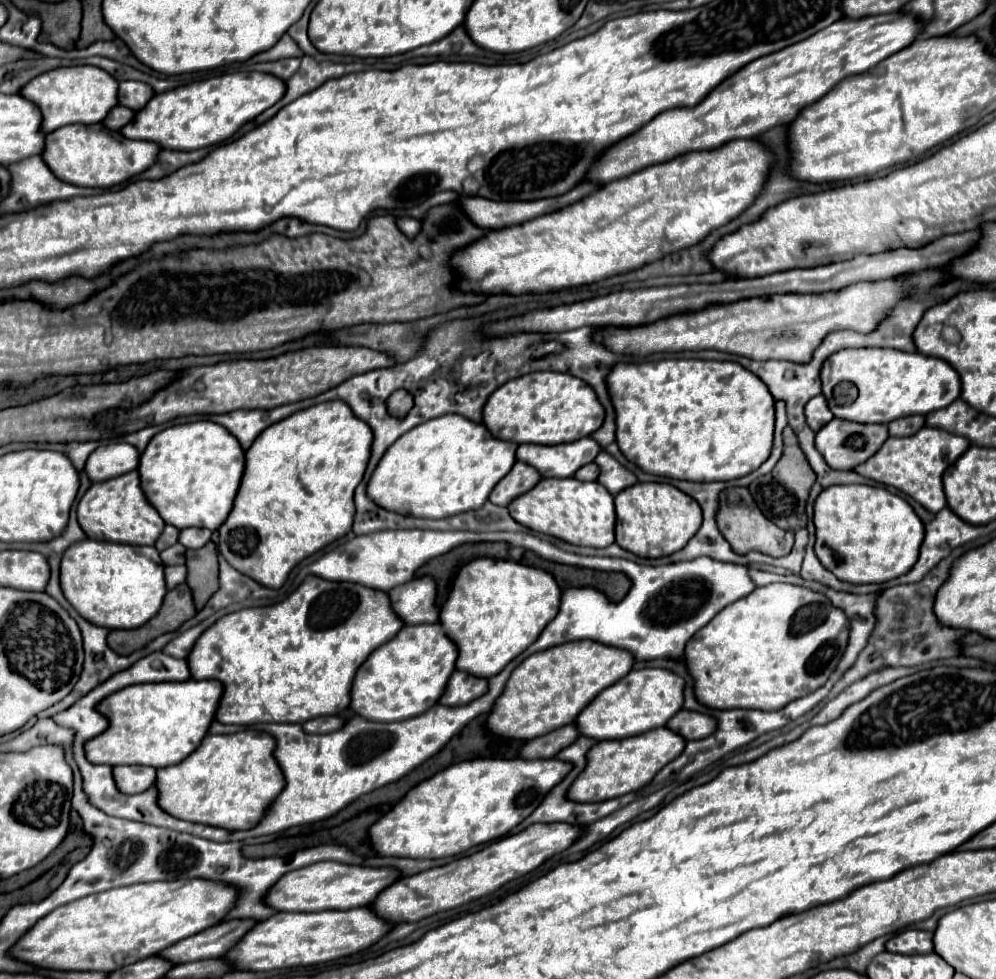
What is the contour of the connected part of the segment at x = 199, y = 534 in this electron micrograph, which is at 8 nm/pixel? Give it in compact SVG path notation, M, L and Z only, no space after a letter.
M184 528L180 530L180 544L184 544L186 548L200 548L210 540L212 532L208 528Z

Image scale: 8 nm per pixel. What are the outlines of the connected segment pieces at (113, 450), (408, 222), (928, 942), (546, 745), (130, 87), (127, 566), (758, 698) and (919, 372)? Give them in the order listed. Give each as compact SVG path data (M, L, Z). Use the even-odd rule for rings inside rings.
M110 442L110 444L102 444L98 446L86 460L84 472L88 474L88 478L92 482L102 482L102 480L110 480L116 476L122 476L130 470L138 468L138 460L140 454L132 444L126 442Z
M398 218L398 226L400 226L400 230L404 230L404 234L408 234L408 236L416 236L416 234L422 230L420 220L414 220L414 218Z
M916 928L902 930L886 942L886 950L900 954L928 954L934 950L932 932L916 930Z
M574 724L562 726L560 730L554 730L550 734L544 734L540 738L534 738L526 742L518 750L518 758L524 760L536 760L536 758L554 758L564 746L572 744L578 738L578 730Z
M120 82L118 84L118 104L130 110L140 110L154 96L154 90L144 82Z
M106 540L72 544L60 564L60 586L72 608L104 628L138 628L156 616L166 594L164 566L154 546L130 546Z
M768 584L720 610L684 648L686 670L694 678L696 700L706 708L780 710L788 702L824 686L848 642L848 618L818 592L792 584Z
M844 348L828 356L820 370L822 394L836 418L862 422L862 424L888 424L902 416L940 410L960 398L960 378L952 366L940 358L924 354L908 354L888 348ZM840 382L850 382L858 388L858 396L852 404L838 406L834 400L834 388Z

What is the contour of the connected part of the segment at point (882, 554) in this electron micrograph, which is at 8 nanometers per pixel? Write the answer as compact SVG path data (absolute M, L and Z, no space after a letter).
M846 484L828 486L814 502L816 544L820 564L850 584L880 584L906 574L924 540L924 524L908 502L884 488Z

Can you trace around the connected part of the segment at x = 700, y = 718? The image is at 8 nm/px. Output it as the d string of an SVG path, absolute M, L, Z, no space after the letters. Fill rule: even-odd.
M680 710L676 716L672 716L668 720L666 728L680 734L686 742L688 740L702 740L716 730L716 720L712 716L706 716L700 712Z

